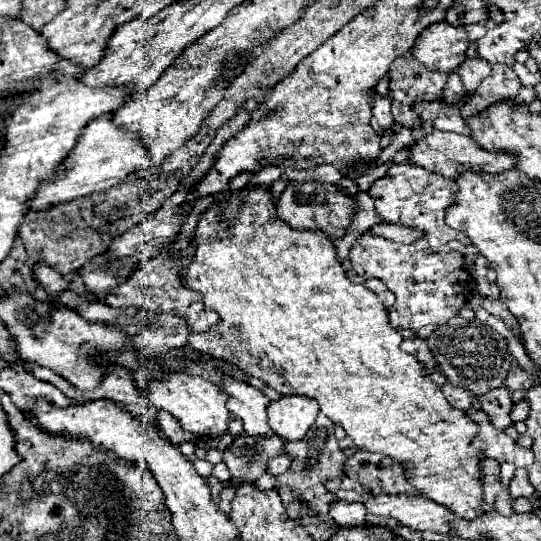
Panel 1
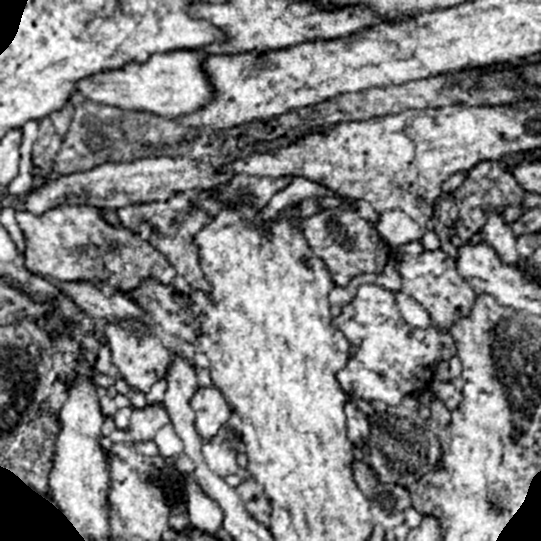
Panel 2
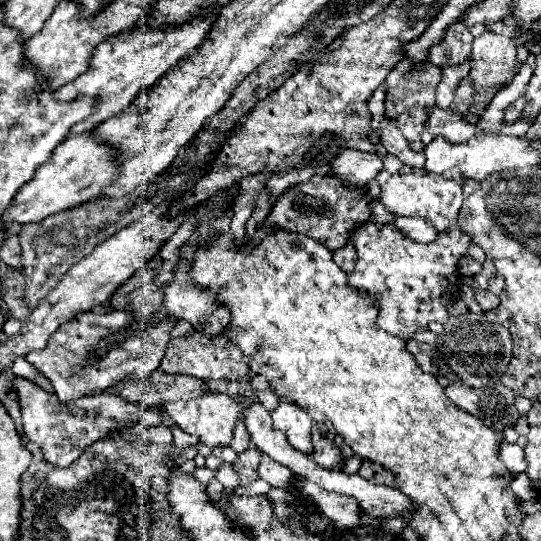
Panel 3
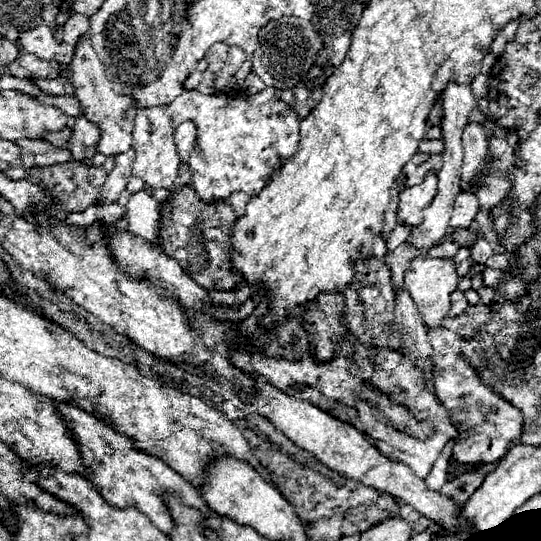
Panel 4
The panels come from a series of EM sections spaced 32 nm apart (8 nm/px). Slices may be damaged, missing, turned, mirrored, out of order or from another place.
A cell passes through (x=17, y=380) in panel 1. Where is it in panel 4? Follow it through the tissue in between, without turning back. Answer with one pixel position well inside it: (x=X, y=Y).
(x=486, y=422)

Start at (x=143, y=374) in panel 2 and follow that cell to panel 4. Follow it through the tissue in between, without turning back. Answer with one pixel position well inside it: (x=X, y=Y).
(x=430, y=282)

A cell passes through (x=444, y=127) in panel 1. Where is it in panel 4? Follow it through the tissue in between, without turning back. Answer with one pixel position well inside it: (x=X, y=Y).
(x=84, y=136)

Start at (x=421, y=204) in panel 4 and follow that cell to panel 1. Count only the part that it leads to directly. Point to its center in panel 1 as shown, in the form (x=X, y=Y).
(x=289, y=416)

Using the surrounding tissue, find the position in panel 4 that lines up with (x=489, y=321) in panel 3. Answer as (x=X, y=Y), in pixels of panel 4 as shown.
(x=256, y=47)

